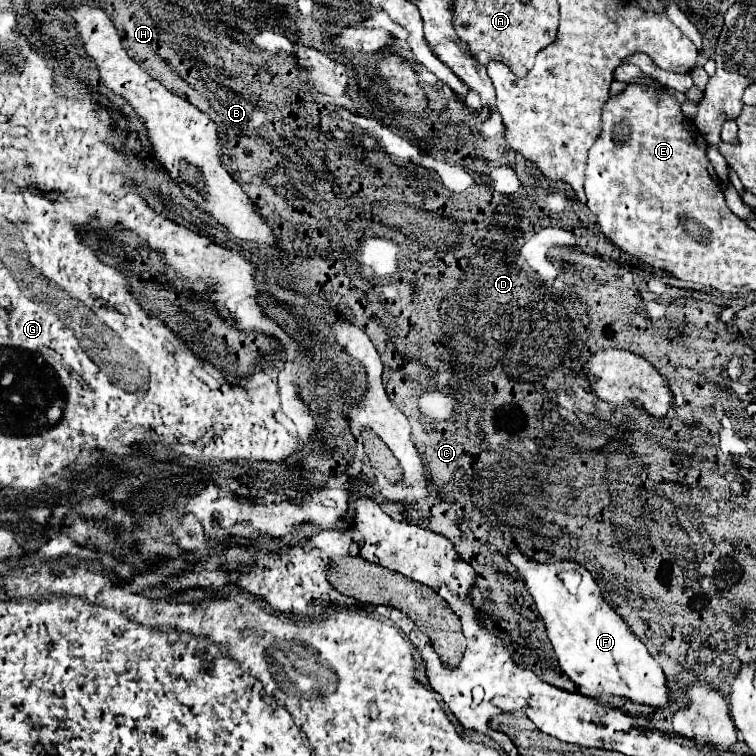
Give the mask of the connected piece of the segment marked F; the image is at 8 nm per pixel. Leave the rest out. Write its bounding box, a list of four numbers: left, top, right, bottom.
[508,545,670,709]

